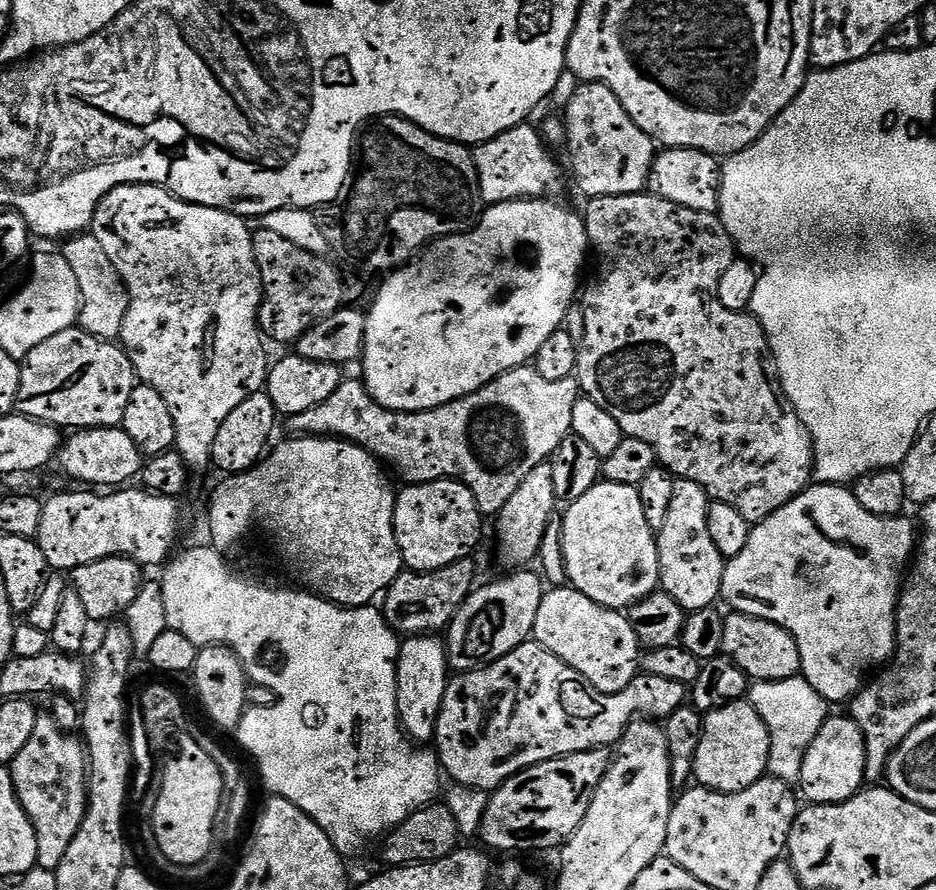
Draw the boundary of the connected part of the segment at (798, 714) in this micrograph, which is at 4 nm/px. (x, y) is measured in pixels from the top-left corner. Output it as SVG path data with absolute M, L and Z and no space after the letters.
M800 674L785 680L762 680L753 683L750 688L750 700L757 706L772 704L770 772L777 780L785 780L787 784L795 785L802 774L802 758L806 758L806 750L810 750L810 742L814 742L814 734L822 730L830 715L828 701L822 699L814 690L814 686L810 686L810 682Z

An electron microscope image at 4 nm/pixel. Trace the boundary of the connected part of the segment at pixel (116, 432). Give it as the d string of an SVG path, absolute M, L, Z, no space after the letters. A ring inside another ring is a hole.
M123 427L86 428L76 430L63 441L58 453L58 465L72 480L81 480L84 486L99 486L108 490L113 486L124 486L141 475L145 457L134 446L134 438L126 434ZM96 484L101 484L96 485ZM112 484L112 485L111 485ZM104 487L104 488L103 488Z

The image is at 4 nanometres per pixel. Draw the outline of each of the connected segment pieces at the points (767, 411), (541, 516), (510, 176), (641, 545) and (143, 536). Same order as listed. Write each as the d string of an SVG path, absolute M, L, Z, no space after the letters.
M647 191L621 196L593 196L587 203L588 209L583 209L582 215L591 251L594 256L596 252L600 259L600 285L582 300L586 318L585 337L578 343L580 353L574 373L575 379L580 381L581 393L587 399L598 402L598 406L602 406L606 414L611 414L618 421L618 426L622 426L625 436L638 438L651 446L657 461L673 476L698 482L698 486L702 486L702 490L706 490L713 501L734 506L734 510L738 510L738 514L742 514L742 518L746 518L753 526L761 524L766 518L770 518L770 514L782 510L782 506L798 498L798 494L802 494L813 483L816 455L812 436L788 401L784 387L780 385L779 372L770 366L770 349L764 327L748 312L726 310L726 306L722 306L722 274L726 274L726 270L738 256L732 236L716 212L690 210Z
M545 462L534 466L530 474L526 474L526 482L518 486L518 490L506 502L504 509L495 517L496 548L500 551L500 560L508 570L520 570L537 559L542 546L542 534L546 534L546 526L558 512L558 501L554 494L554 470L551 463Z
M525 122L498 134L498 138L490 138L486 142L472 148L474 166L480 179L480 198L485 205L501 204L507 200L531 200L533 198L552 198L560 188L560 164L552 157L549 145L546 143L539 127L531 128L531 123Z
M601 482L586 490L582 498L567 505L563 512L562 554L566 558L566 574L571 587L586 594L586 598L598 602L598 606L617 610L631 608L639 600L660 588L657 533L646 522L646 510L642 510L639 487Z
M136 486L107 494L80 490L84 492L60 492L47 497L38 543L42 554L46 554L49 569L71 570L111 556L129 556L141 566L163 565L173 555L172 547L180 536L180 508L176 505L179 503L173 497L155 496L132 487Z

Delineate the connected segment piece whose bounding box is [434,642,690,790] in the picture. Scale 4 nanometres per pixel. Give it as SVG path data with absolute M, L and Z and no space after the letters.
M525 642L484 668L461 672L449 679L446 698L436 723L434 748L441 769L447 775L449 772L455 783L495 790L510 777L535 764L582 750L615 745L624 737L628 725L637 718L663 722L670 714L674 714L674 710L685 707L689 696L689 689L682 682L670 682L670 678L654 678L643 674L637 674L626 690L606 694L586 682L578 670L566 666L562 658L550 654L550 650L541 644Z

